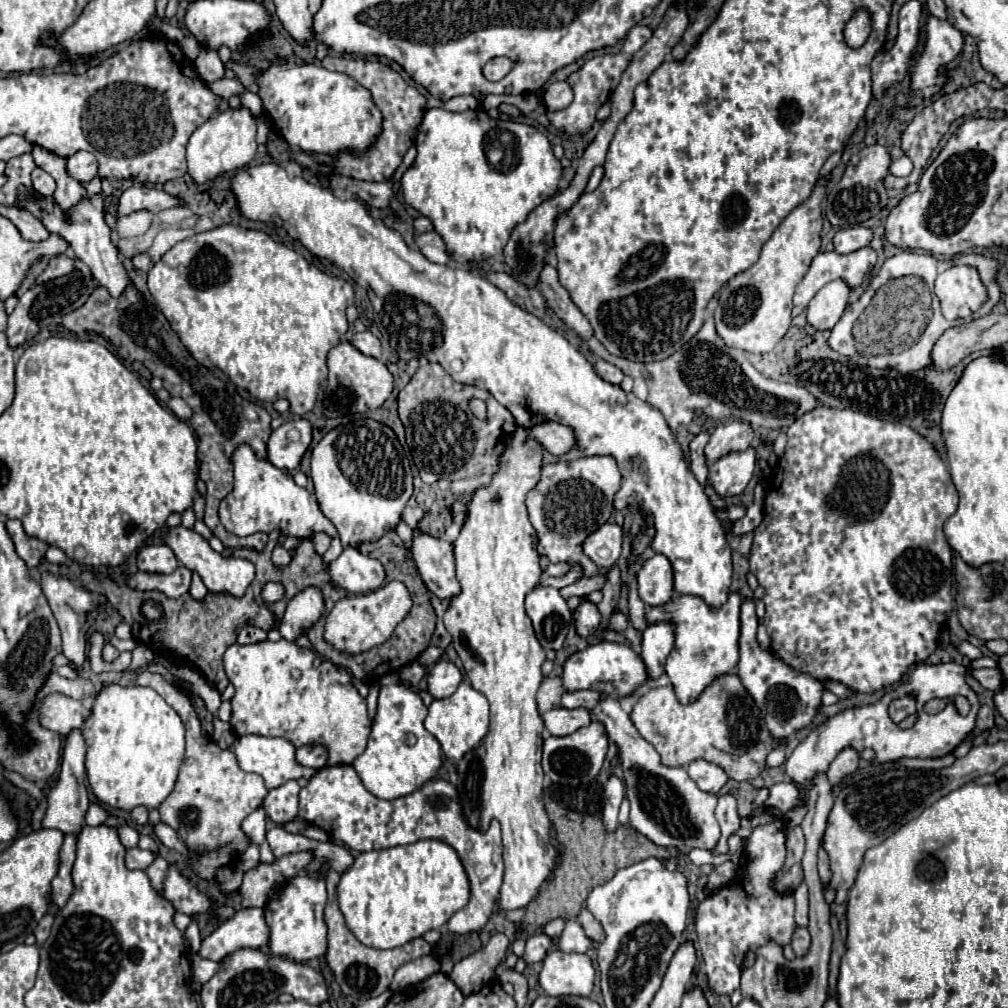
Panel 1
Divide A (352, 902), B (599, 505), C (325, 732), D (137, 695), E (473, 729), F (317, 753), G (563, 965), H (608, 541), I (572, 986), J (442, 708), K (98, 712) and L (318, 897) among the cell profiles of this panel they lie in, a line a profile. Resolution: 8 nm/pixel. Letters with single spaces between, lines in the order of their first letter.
A
B
C
D K
E J
F
G I
H
L

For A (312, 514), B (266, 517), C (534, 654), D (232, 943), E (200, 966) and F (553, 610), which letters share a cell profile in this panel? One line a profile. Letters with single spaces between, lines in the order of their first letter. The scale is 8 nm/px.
A B
C
D
E
F

